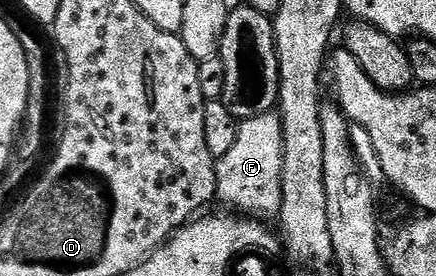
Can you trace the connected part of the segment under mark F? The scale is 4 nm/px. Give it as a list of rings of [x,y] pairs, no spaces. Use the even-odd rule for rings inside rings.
[[[276,112],[255,115],[240,122],[235,144],[227,155],[216,158],[217,197],[222,206],[232,207],[257,219],[276,218],[281,211],[283,175],[283,127]]]

